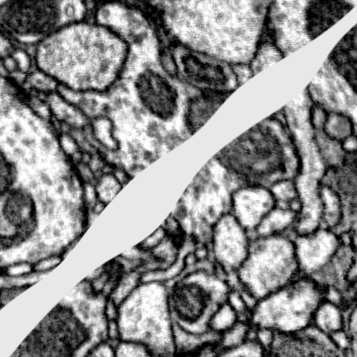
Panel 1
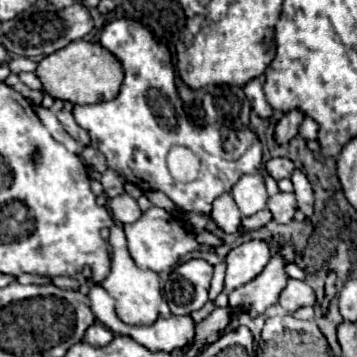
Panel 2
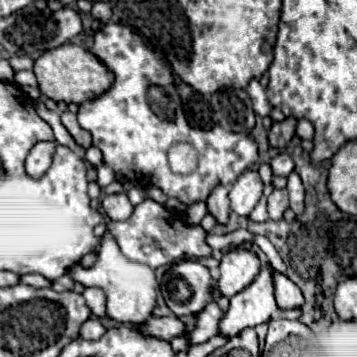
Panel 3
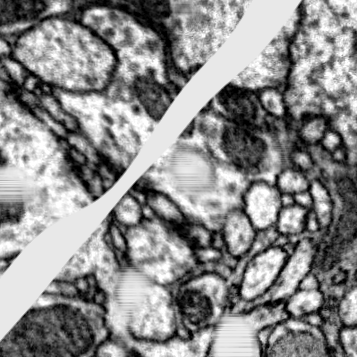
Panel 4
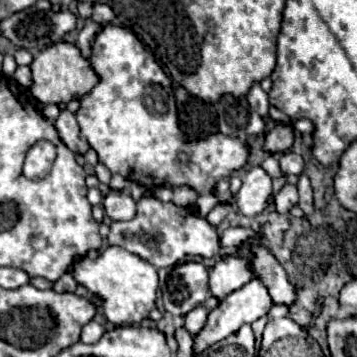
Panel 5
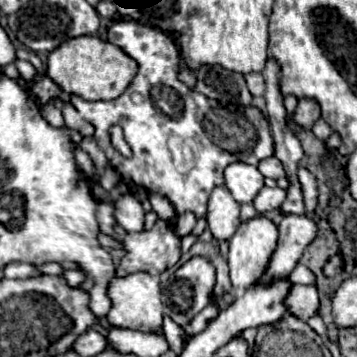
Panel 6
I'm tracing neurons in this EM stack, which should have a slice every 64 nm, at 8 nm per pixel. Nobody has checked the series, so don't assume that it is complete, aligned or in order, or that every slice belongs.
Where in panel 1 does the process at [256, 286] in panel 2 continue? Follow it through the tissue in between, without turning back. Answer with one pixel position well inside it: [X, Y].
[316, 251]

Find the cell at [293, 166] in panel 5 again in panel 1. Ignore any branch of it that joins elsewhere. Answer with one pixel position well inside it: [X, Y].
[283, 191]

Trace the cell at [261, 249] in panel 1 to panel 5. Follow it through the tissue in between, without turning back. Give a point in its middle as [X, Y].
[231, 273]

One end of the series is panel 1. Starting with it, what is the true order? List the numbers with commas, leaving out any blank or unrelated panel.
1, 6, 4, 2, 3, 5

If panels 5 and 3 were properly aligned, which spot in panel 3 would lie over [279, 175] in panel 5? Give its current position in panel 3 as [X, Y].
[272, 176]

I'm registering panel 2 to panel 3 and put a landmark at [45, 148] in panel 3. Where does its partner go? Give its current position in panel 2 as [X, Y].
[41, 146]

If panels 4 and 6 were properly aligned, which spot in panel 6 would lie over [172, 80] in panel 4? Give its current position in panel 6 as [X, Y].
[182, 84]

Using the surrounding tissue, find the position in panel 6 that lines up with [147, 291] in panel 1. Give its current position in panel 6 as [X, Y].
[140, 285]

